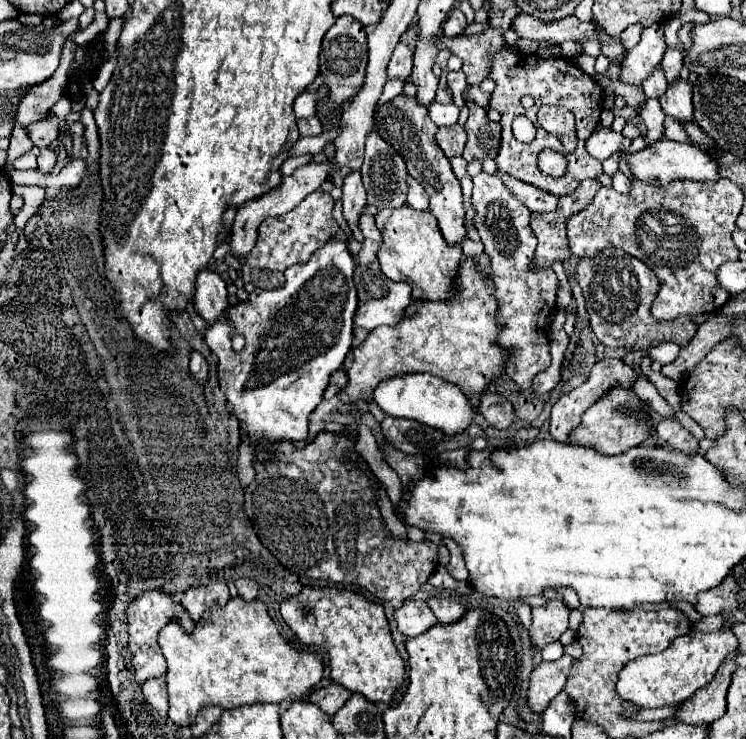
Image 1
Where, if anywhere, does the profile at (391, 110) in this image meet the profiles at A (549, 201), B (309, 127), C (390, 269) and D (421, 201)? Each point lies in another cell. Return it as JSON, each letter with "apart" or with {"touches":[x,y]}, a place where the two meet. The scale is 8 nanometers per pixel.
{"A":"apart","B":"apart","C":{"touches":[440,231]},"D":{"touches":[424,189]}}

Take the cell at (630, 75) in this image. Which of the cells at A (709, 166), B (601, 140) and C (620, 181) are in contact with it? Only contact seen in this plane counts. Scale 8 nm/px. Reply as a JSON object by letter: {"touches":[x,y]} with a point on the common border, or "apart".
{"A":"apart","B":"apart","C":"apart"}

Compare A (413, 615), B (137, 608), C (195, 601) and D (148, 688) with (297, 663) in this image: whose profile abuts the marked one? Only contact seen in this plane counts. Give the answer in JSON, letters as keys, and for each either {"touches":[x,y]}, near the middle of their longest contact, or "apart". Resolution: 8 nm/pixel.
{"A":"apart","B":{"touches":[160,646]},"C":{"touches":[212,608]},"D":{"touches":[167,697]}}

